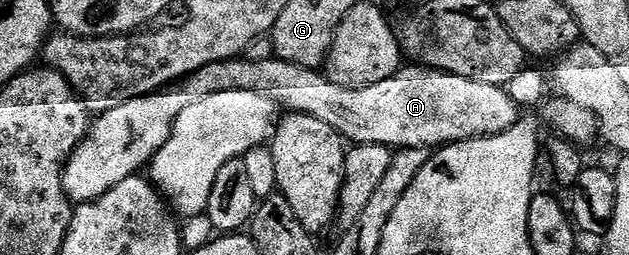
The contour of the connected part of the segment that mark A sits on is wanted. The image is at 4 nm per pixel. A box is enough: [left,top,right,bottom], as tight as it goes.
[62,55,520,203]

